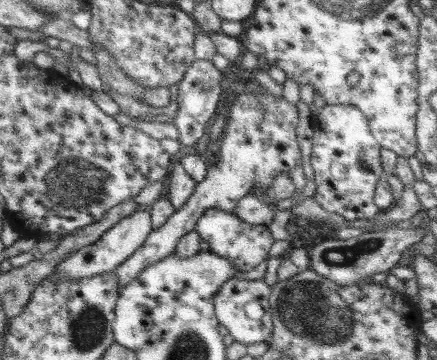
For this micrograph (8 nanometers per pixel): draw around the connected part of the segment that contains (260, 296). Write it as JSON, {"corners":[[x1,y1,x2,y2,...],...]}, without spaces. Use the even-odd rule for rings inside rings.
{"corners":[[230,278,220,286,220,289,215,293,213,304,215,307,215,314,220,324,228,329,230,335,234,337,234,341,244,344,268,342,273,332,273,321,271,320,271,307,269,304,269,297,271,294,271,287,265,281,252,279,252,281,239,281,238,279],[256,301,264,308,264,315,261,320,253,320,244,310,244,305]]}

